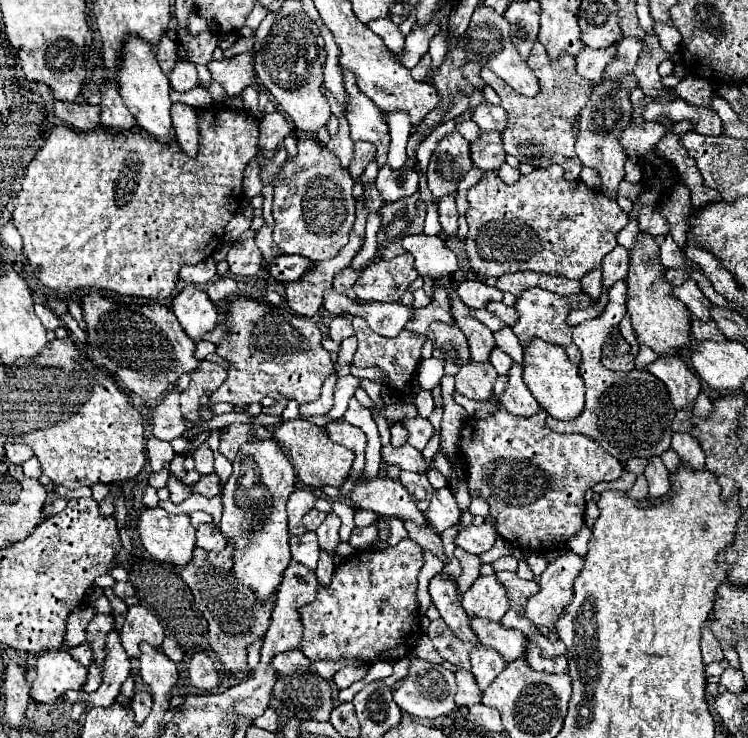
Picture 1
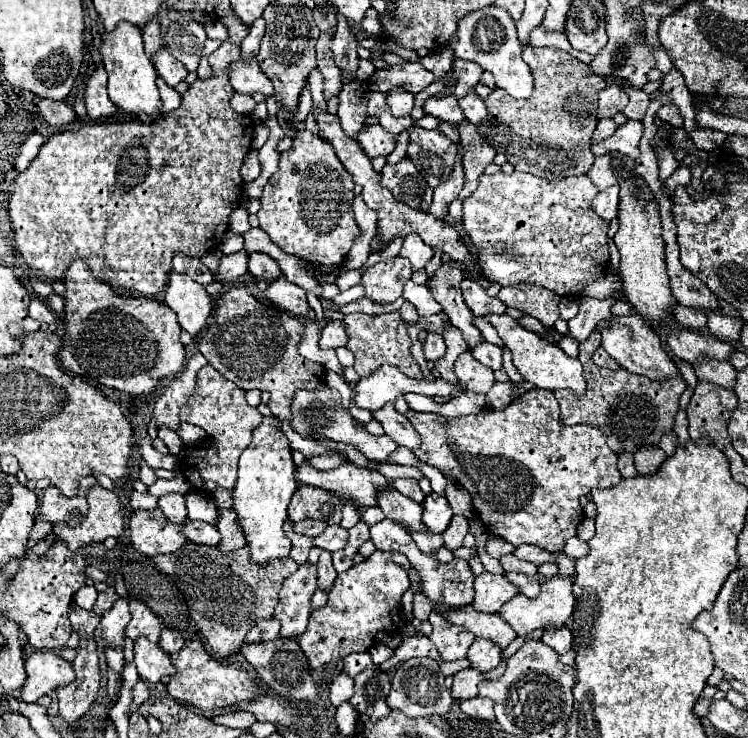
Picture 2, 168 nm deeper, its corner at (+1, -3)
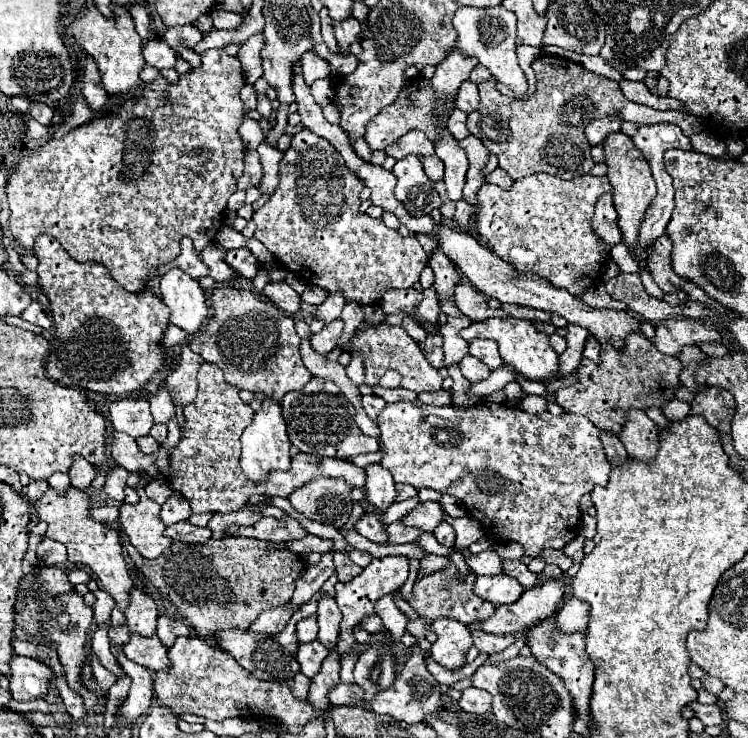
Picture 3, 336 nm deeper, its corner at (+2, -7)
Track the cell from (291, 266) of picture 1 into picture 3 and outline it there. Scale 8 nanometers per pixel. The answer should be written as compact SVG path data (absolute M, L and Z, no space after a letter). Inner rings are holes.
M246 247L226 251L224 259L226 259L226 263L228 263L236 273L240 273L242 277L248 277L248 279L252 279L252 277L256 275L258 267L260 267L258 259L256 259L256 257L250 253L250 249L246 249Z

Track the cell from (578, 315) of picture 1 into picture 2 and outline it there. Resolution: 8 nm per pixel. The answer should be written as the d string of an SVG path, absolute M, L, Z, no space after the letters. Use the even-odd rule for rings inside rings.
M563 335L558 345L560 345L563 351L565 351L565 353L567 353L567 355L569 355L570 357L578 356L579 343L575 339L567 335Z

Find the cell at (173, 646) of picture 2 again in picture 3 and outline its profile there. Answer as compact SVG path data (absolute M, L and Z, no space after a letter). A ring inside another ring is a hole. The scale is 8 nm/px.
M160 615L158 617L158 627L156 627L156 633L160 637L160 641L166 645L166 647L172 647L176 637L180 635L190 635L190 627L184 625L180 619L172 619L172 617L166 617L166 615Z

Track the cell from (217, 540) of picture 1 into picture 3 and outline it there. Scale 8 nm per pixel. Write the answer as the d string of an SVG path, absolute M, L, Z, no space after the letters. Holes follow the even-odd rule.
M180 521L180 523L174 523L170 527L166 527L164 531L166 537L174 539L174 541L186 541L186 543L206 543L210 537L212 537L212 531L208 527L196 527L188 521Z

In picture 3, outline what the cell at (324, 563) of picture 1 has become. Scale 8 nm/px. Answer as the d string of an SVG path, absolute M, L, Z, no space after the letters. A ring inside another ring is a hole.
M316 615L308 617L308 619L302 619L302 623L298 623L298 629L296 629L296 635L300 639L300 643L310 643L316 639L316 633L318 633L318 625L316 625Z

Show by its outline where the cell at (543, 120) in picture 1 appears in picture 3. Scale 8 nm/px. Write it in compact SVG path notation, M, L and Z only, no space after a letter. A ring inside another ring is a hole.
M542 55L532 61L532 69L536 73L536 91L528 99L502 95L496 89L496 81L486 79L478 85L480 105L468 115L470 133L498 157L502 169L514 181L534 173L548 173L562 179L586 175L594 167L594 161L582 131L588 123L606 115L618 115L620 119L632 123L674 123L688 137L706 129L704 123L700 127L698 119L682 111L656 111L652 107L628 101L616 81L590 73L570 59Z

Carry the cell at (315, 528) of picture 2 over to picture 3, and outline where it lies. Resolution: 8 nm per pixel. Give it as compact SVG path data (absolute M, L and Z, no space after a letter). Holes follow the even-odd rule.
M262 517L258 523L244 527L244 525L236 525L236 527L228 527L226 535L230 537L254 537L254 539L262 539L262 541L270 541L270 543L286 543L286 541L296 541L306 537L306 531L300 527L300 523L292 517Z

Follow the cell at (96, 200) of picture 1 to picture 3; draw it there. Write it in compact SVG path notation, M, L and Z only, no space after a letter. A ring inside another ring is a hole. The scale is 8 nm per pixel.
M208 49L202 53L200 67L192 67L188 73L180 75L178 83L170 83L168 79L158 77L152 83L144 85L138 91L138 95L134 95L136 97L136 129L134 131L130 131L126 125L122 125L119 114L109 112L72 129L70 133L66 133L60 139L48 139L32 153L18 157L12 167L12 175L6 183L6 197L8 197L8 205L10 205L10 233L24 249L32 249L32 243L38 235L42 235L42 233L52 235L62 243L62 247L76 261L96 261L96 263L104 265L110 271L110 275L126 291L140 291L146 285L146 281L154 269L158 269L160 265L170 263L178 257L182 237L190 237L194 241L196 251L202 251L206 245L216 241L216 233L222 227L222 213L226 209L226 201L236 191L236 181L244 173L244 163L242 163L244 145L238 135L238 127L242 125L242 119L244 119L244 107L240 101L240 89L244 85L246 85L246 79L242 75L238 57L230 57L224 49Z

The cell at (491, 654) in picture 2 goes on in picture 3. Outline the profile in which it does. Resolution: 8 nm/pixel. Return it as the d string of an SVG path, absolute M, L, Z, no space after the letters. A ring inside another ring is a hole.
M474 631L472 639L474 639L474 645L476 645L478 651L500 653L506 647L510 647L516 637L512 633L510 635L492 635L492 633L486 633L486 631Z

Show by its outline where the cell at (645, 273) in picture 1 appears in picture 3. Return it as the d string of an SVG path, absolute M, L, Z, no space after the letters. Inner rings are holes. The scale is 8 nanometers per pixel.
M612 133L604 141L604 153L606 153L606 167L608 167L608 181L612 185L614 195L614 207L618 211L618 225L624 235L624 243L634 243L638 237L638 227L642 223L642 215L646 215L646 205L656 195L656 183L652 179L650 165L646 163L644 155L634 147L634 141L624 133Z

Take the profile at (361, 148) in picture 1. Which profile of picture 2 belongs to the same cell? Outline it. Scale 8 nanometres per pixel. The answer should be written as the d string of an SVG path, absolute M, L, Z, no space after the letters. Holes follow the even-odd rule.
M369 125L367 131L361 131L357 135L357 143L369 159L387 157L395 147L395 135L387 133L381 125Z

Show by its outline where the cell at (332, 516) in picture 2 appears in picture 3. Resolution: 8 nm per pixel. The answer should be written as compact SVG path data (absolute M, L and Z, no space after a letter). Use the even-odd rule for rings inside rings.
M318 477L304 483L288 499L304 517L340 529L352 513L350 491L352 487L344 479Z

